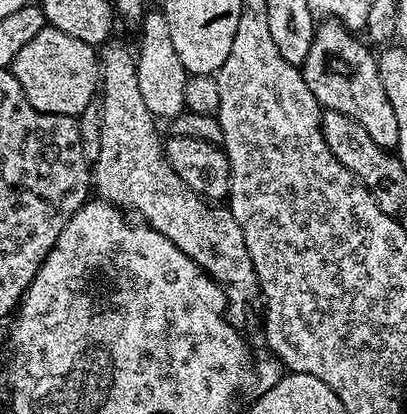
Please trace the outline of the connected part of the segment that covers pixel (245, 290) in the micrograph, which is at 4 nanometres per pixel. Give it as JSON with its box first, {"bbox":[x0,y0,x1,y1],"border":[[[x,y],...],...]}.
{"bbox":[90,40,258,328],"border":[[[109,40],[98,50],[102,148],[98,148],[98,160],[90,166],[95,197],[125,212],[137,210],[143,221],[186,252],[194,264],[203,268],[224,289],[229,324],[244,328],[252,318],[256,298],[258,302],[258,287],[242,228],[238,228],[238,220],[234,220],[227,205],[209,204],[183,182],[174,168],[170,168],[164,155],[164,142],[156,131],[157,119],[150,108],[146,108],[138,88],[136,54],[116,41]]]}

